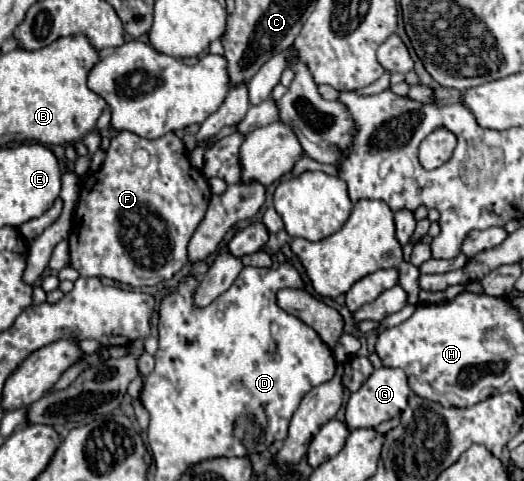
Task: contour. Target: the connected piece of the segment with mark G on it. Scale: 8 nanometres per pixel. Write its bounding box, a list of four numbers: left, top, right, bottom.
[347,368,411,430]

